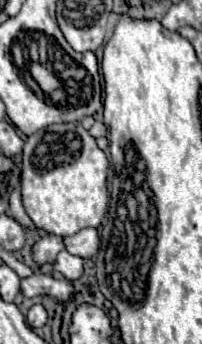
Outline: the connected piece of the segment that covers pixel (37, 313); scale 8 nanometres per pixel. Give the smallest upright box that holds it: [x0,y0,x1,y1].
[26,304,48,328]

